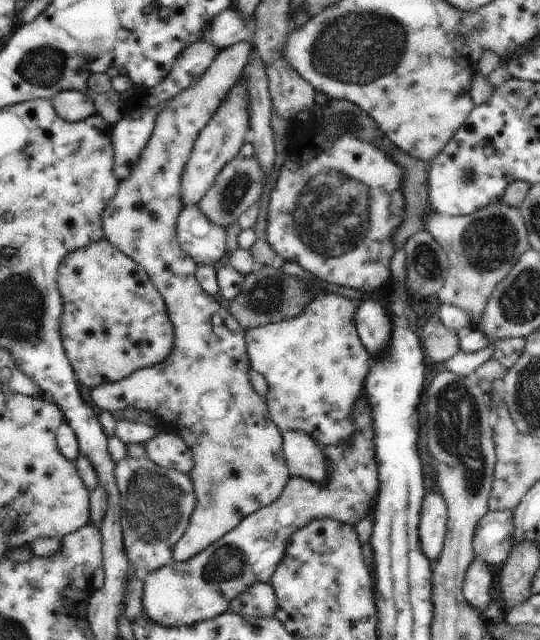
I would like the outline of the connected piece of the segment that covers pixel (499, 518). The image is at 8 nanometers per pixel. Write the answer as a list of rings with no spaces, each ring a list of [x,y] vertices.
[[[489,510],[479,520],[472,537],[476,557],[491,565],[504,563],[514,545],[513,530],[514,510]]]

